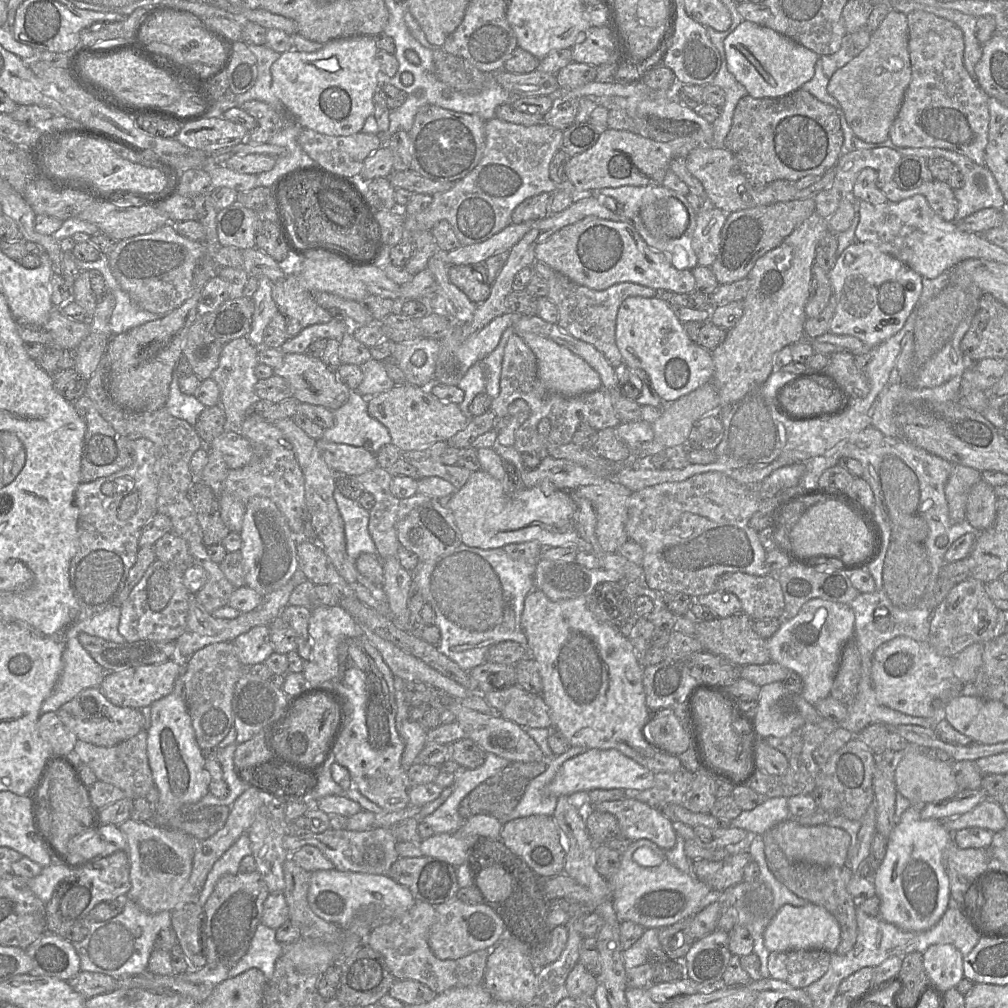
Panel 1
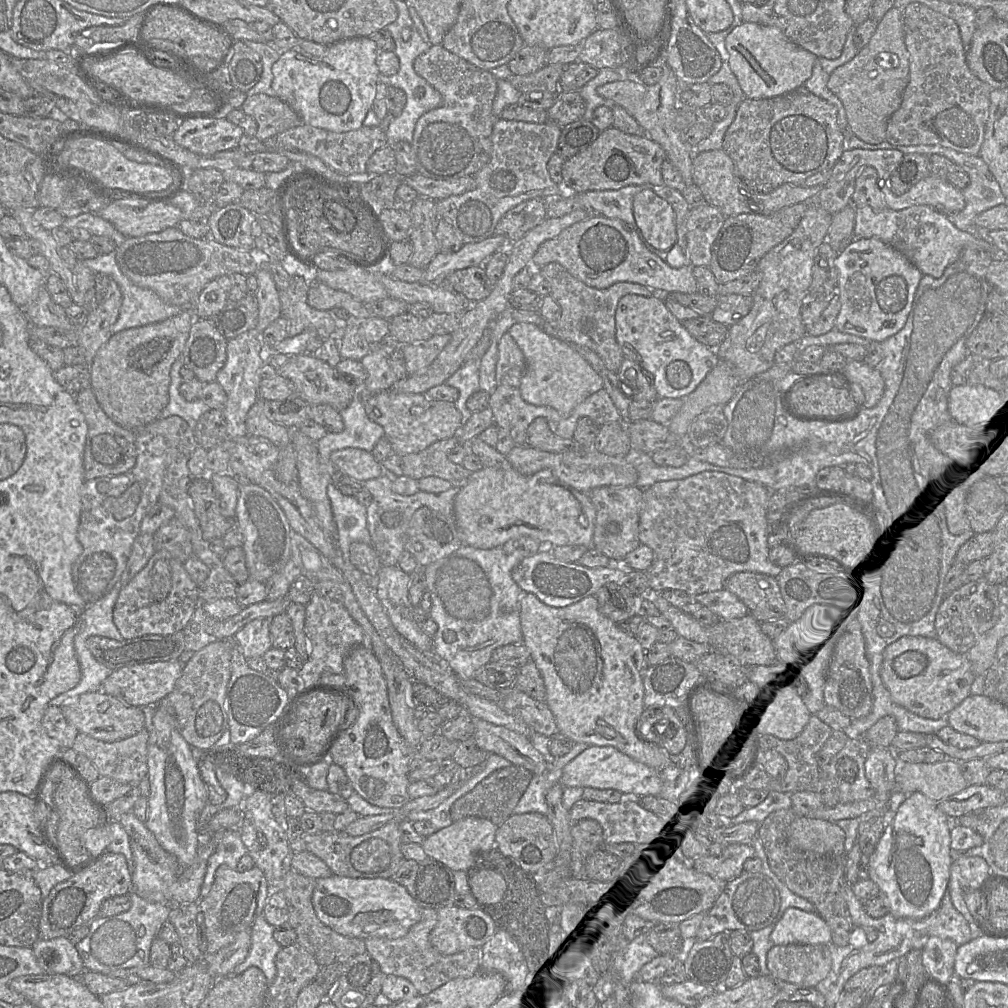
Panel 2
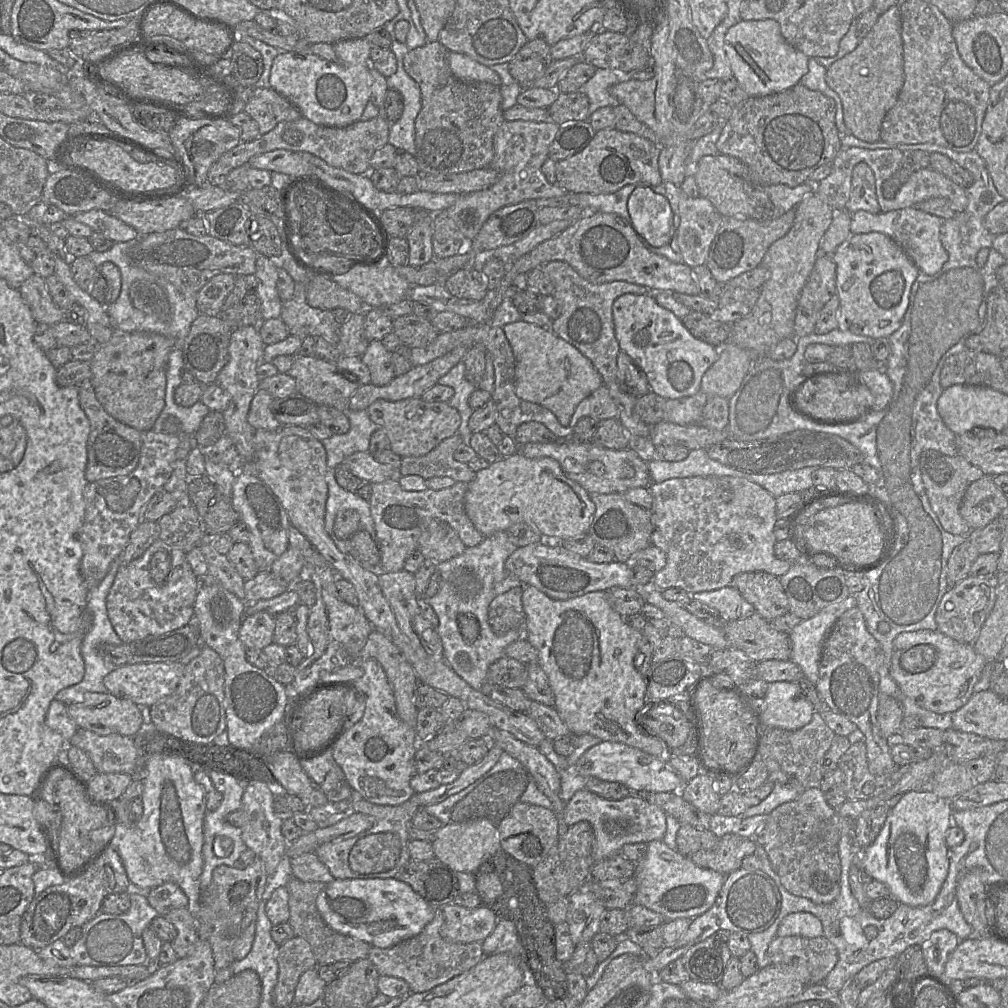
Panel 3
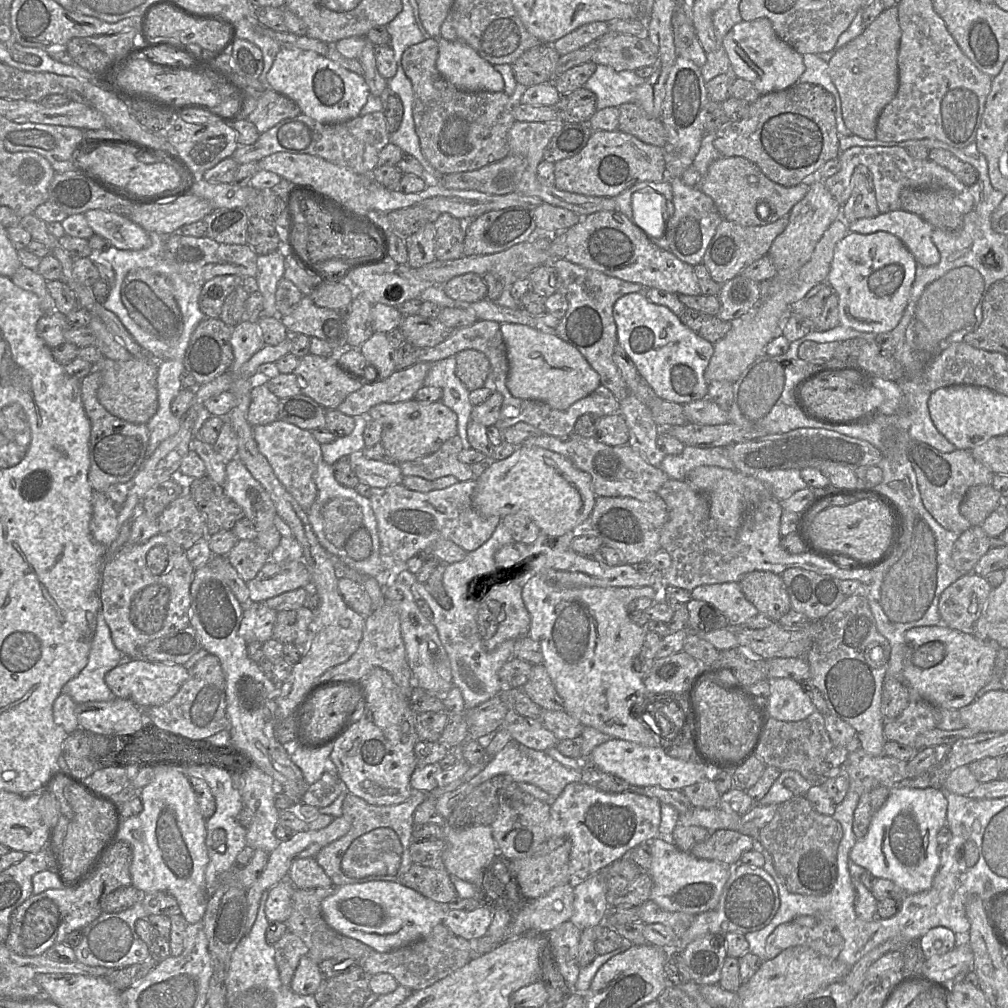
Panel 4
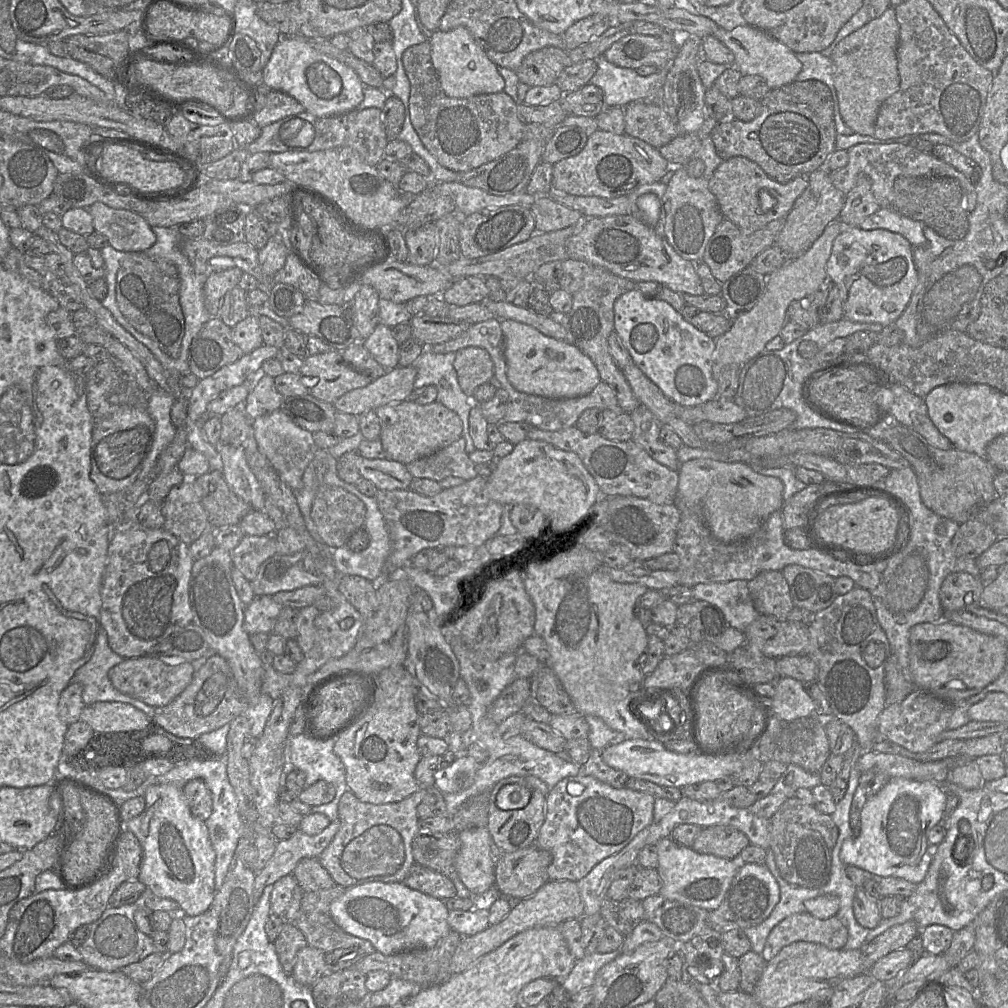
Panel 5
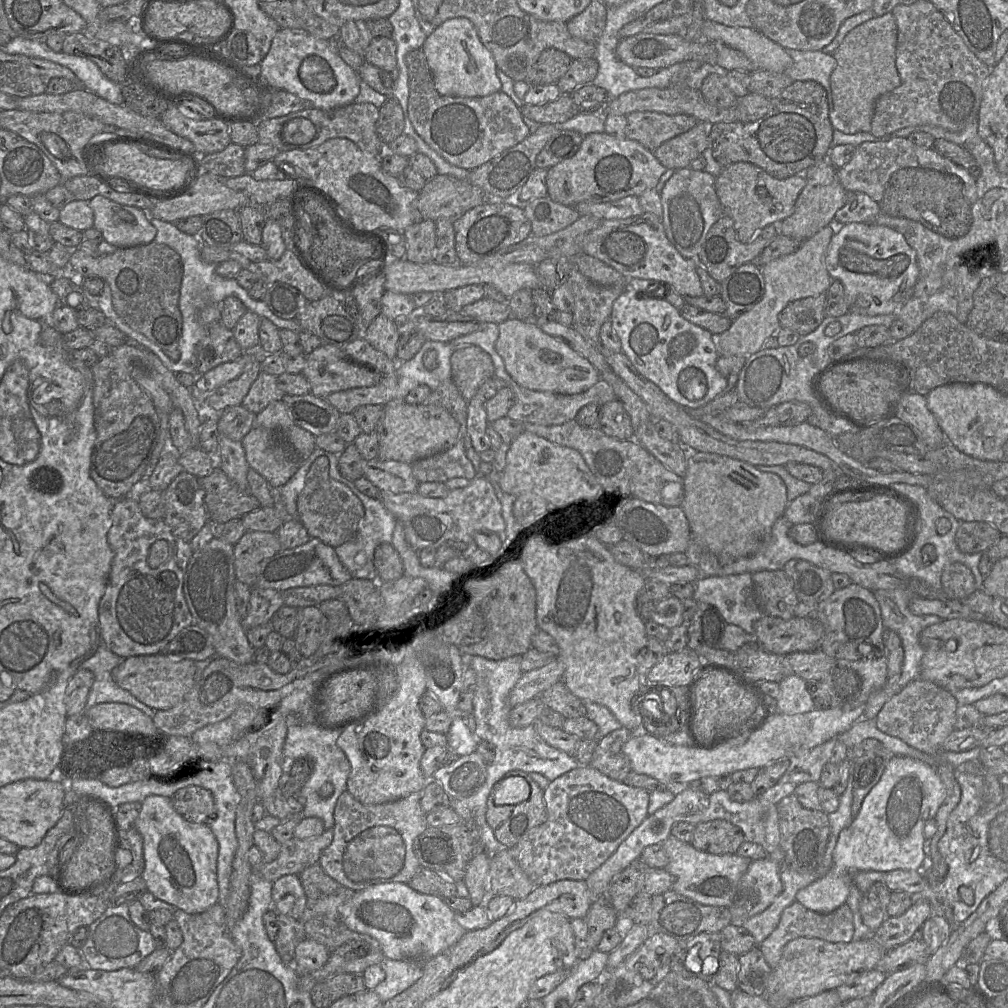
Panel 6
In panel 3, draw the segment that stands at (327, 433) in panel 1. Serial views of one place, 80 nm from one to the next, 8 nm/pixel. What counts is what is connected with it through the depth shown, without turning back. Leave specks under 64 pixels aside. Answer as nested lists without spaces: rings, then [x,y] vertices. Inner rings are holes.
[[[358,410],[358,411],[345,411],[349,422],[350,429],[345,434],[333,434],[330,438],[327,438],[322,442],[322,445],[326,451],[326,462],[327,467],[331,470],[334,470],[343,460],[355,453],[355,452],[367,452],[369,450],[370,438],[373,432],[379,428],[370,418],[367,413],[367,410]]]

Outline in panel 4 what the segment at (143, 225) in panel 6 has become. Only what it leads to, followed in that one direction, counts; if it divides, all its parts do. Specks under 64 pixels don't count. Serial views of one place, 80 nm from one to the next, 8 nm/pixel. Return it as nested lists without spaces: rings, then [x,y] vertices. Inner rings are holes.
[[[100,209],[89,210],[84,213],[88,225],[95,234],[108,241],[120,250],[141,250],[150,246],[150,236],[140,225],[131,221],[127,216]]]

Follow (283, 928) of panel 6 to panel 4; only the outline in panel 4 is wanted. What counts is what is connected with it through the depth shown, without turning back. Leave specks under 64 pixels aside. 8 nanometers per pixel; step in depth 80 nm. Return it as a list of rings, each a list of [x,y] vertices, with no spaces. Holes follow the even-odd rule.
[[[287,930],[274,944],[275,962],[283,985],[290,987],[293,975],[302,957],[309,949],[296,934]]]

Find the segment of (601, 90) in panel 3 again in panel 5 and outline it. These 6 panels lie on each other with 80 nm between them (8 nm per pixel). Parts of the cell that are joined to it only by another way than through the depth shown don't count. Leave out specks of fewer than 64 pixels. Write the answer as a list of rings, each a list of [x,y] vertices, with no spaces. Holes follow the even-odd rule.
[[[603,55],[597,57],[595,61],[598,68],[589,83],[603,91],[606,108],[624,107],[634,101],[660,104],[660,92],[668,68],[659,68],[656,73],[642,77],[634,69],[608,62]]]

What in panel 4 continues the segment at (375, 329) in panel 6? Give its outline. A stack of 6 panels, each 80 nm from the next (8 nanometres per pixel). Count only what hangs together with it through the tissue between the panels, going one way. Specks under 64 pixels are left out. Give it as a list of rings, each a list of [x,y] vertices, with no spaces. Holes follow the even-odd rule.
[[[374,332],[358,349],[376,368],[379,379],[389,377],[396,370],[396,349],[389,342],[387,333]]]

